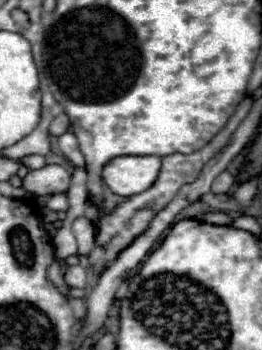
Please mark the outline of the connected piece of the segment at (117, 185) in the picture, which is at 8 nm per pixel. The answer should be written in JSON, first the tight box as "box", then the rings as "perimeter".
{"box":[102,156,160,196],"perimeter":[[[118,156],[106,164],[102,178],[114,194],[134,196],[156,182],[160,164],[160,156]]]}

